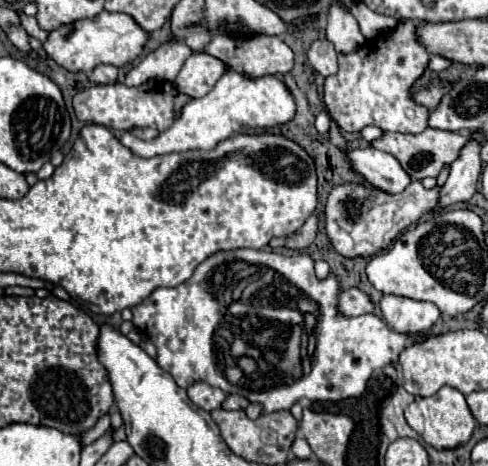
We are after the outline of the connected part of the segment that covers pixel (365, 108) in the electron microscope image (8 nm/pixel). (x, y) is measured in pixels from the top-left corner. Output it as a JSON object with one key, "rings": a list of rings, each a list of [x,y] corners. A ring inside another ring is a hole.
{"rings":[[[402,21],[384,39],[366,41],[358,51],[338,53],[338,73],[324,81],[324,103],[330,117],[342,131],[360,133],[368,125],[384,131],[422,133],[428,127],[430,111],[414,101],[412,87],[424,75],[430,53],[418,43],[418,23]]]}

